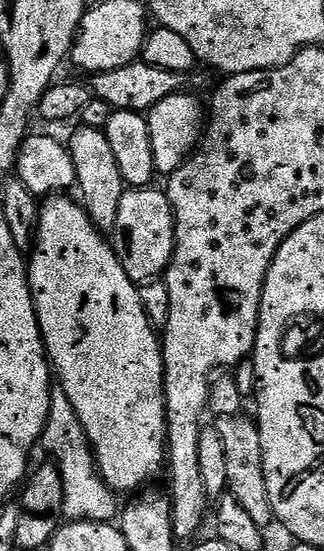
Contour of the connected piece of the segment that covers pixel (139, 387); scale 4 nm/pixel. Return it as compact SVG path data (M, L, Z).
M53 194L41 203L40 221L36 227L36 243L27 257L28 285L32 291L32 300L36 304L36 317L40 323L40 333L44 339L44 351L48 354L48 363L58 381L59 391L70 398L70 406L74 406L80 425L88 435L88 443L92 445L92 453L96 458L96 467L104 481L117 494L123 492L135 493L143 489L147 480L161 475L166 464L166 421L164 418L164 353L162 340L157 329L146 318L146 310L142 306L140 289L132 279L122 270L120 260L116 257L116 249L106 239L105 233L97 230L88 211L68 194Z

